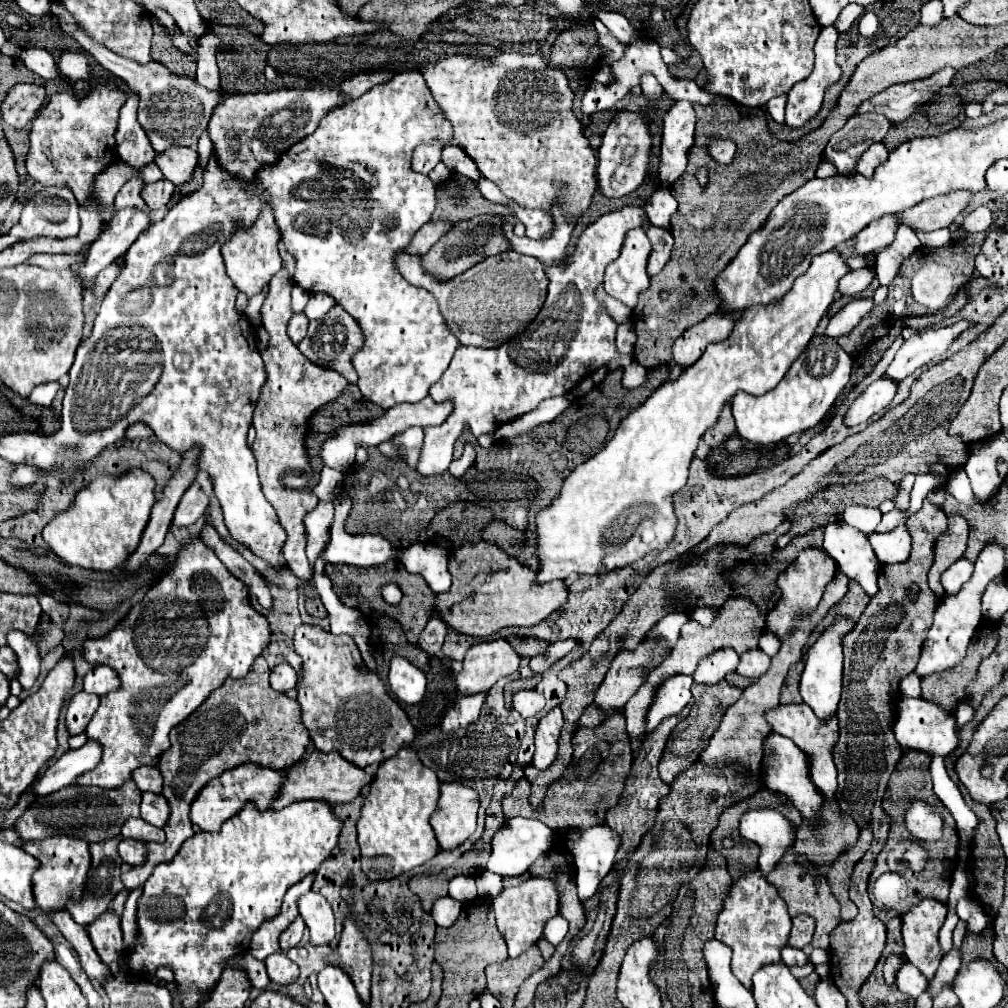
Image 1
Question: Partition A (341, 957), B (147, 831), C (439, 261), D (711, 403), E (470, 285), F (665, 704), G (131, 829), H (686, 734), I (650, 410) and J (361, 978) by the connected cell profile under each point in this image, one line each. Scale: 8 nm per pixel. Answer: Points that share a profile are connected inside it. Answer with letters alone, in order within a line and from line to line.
A J
B G
C
D I
E
F
H

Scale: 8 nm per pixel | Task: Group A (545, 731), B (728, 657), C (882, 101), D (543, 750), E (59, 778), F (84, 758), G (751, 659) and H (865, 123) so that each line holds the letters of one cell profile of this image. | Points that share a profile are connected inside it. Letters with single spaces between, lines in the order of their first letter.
A D
B
C
E F
G
H

